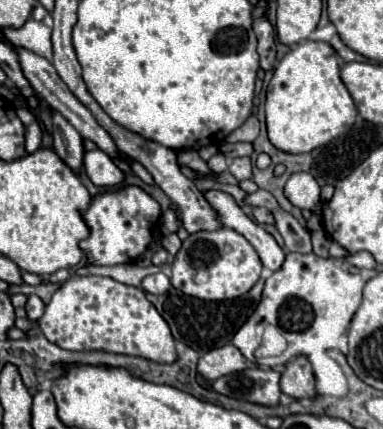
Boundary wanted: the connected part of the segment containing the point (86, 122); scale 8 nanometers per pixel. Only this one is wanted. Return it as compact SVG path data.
M17 49L17 55L19 55L19 63L21 63L21 69L23 69L23 75L27 77L27 81L31 83L31 87L37 91L37 95L43 97L49 103L49 107L53 107L55 111L59 111L79 131L79 135L83 139L91 139L101 151L105 151L111 157L117 157L117 147L115 147L111 135L101 125L97 125L97 121L93 119L93 115L89 113L89 109L85 105L81 105L79 99L67 89L67 85L61 81L61 77L57 75L55 67L51 65L51 61L47 61L41 55L35 55L33 51L27 51L27 49Z

